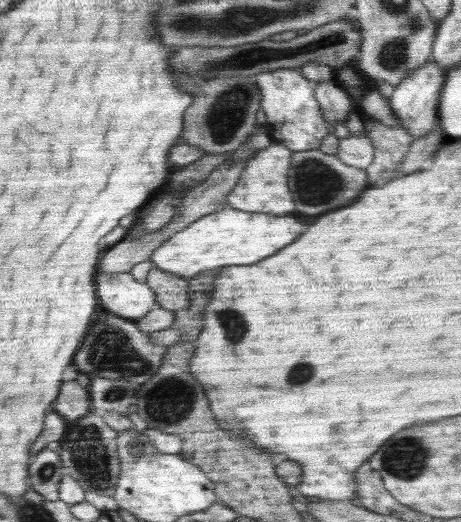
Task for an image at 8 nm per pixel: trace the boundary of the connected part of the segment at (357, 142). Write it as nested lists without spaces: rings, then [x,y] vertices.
[[[365,130],[361,135],[351,134],[346,139],[340,139],[337,157],[345,164],[367,169],[374,159],[374,148]]]

